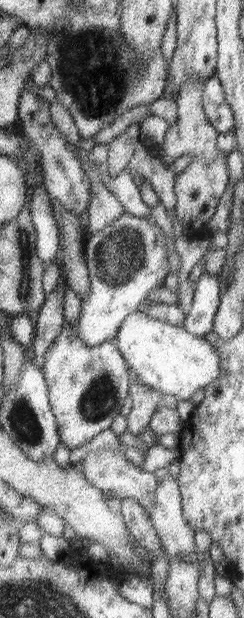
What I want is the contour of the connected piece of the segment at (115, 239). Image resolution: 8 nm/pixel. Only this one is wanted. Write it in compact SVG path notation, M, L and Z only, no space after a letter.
M130 213L122 214L104 230L88 235L85 241L85 258L92 289L90 289L90 295L83 300L80 318L73 322L76 336L84 340L88 346L100 346L104 342L114 341L122 323L149 301L150 292L164 286L164 280L170 274L168 249L164 236L166 235L151 217L137 217Z

